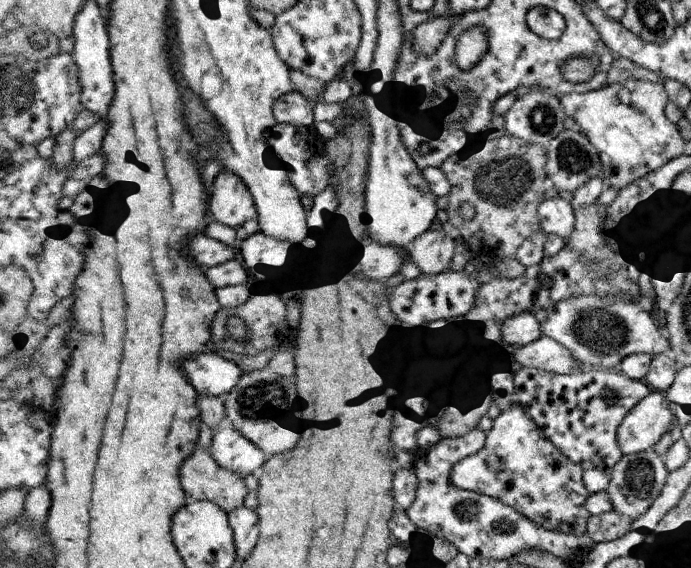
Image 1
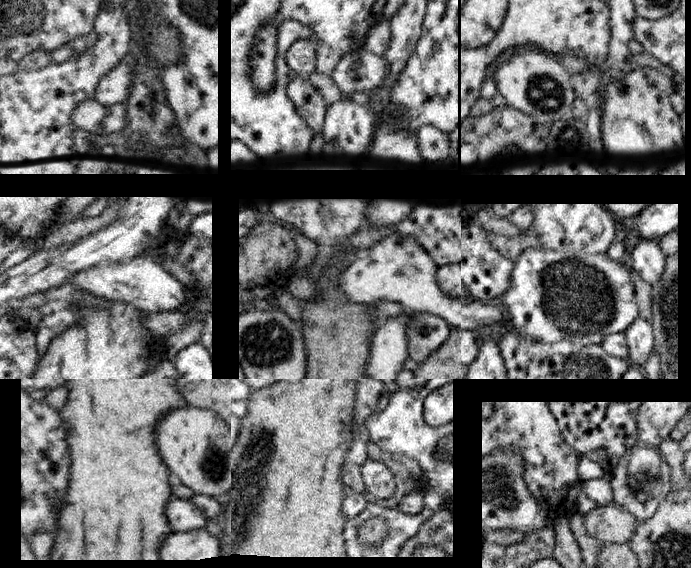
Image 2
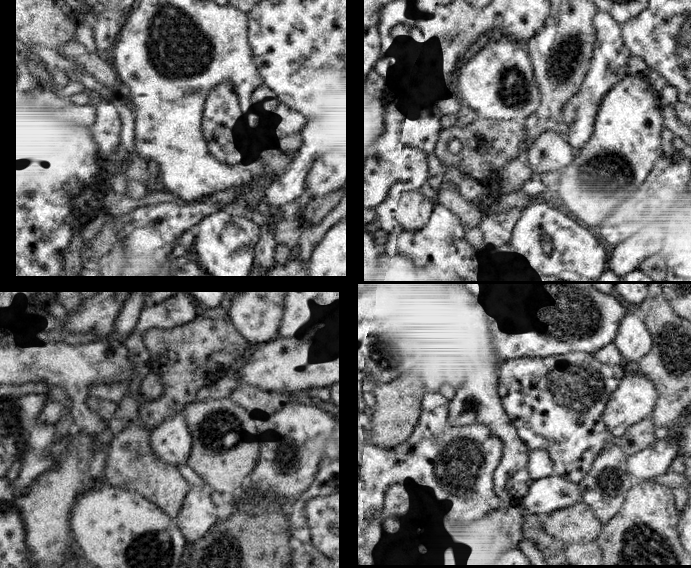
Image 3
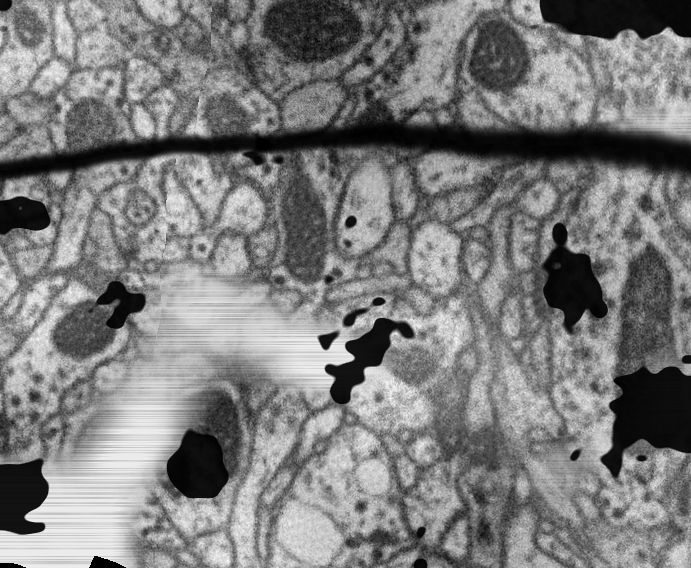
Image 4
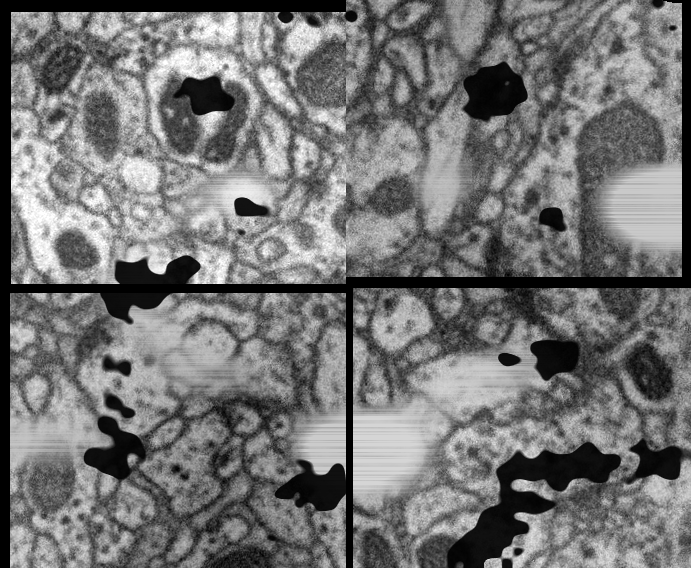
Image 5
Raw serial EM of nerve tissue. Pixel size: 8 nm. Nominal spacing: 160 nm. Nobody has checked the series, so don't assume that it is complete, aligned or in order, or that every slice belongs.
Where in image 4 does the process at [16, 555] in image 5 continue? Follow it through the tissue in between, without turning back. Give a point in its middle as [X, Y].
[47, 79]

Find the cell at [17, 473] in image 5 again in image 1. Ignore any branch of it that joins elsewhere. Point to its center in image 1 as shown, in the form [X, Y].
[645, 427]

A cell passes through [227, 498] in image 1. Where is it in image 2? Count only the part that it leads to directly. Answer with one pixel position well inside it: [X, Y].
[204, 380]

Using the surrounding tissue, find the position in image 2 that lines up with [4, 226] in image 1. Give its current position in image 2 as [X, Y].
[0, 145]

